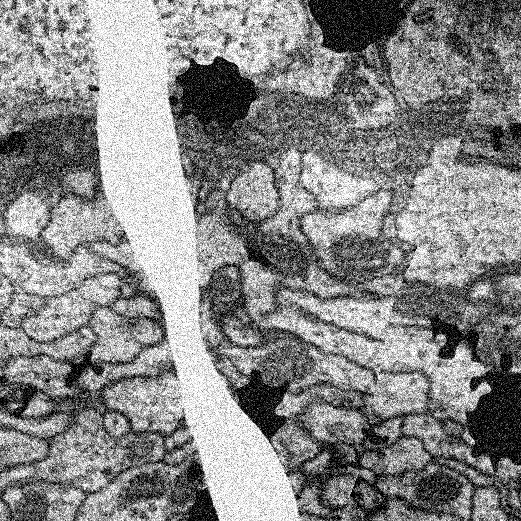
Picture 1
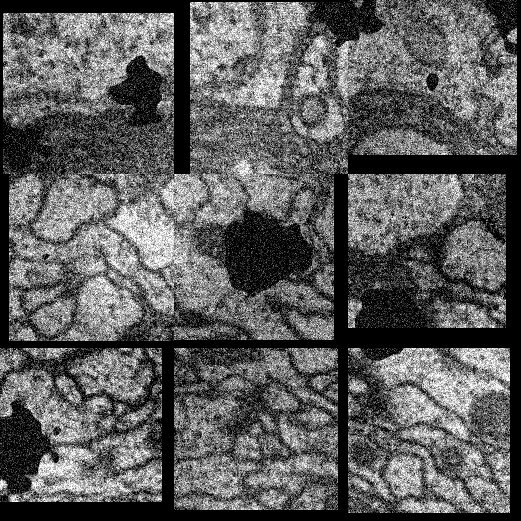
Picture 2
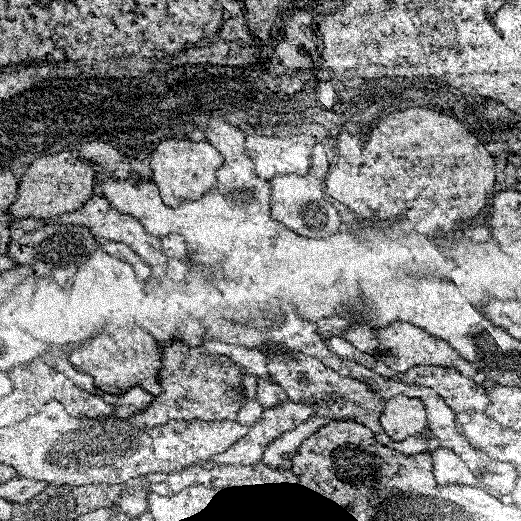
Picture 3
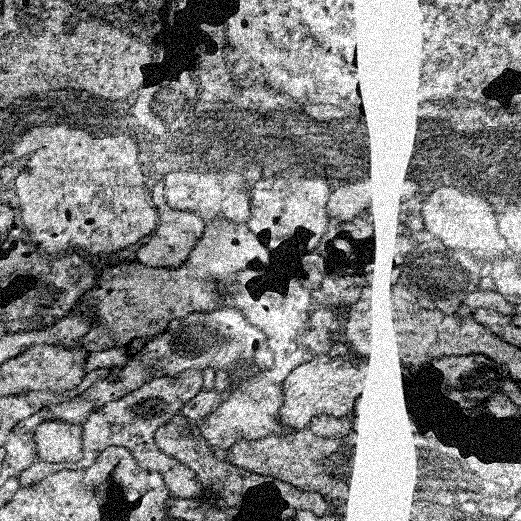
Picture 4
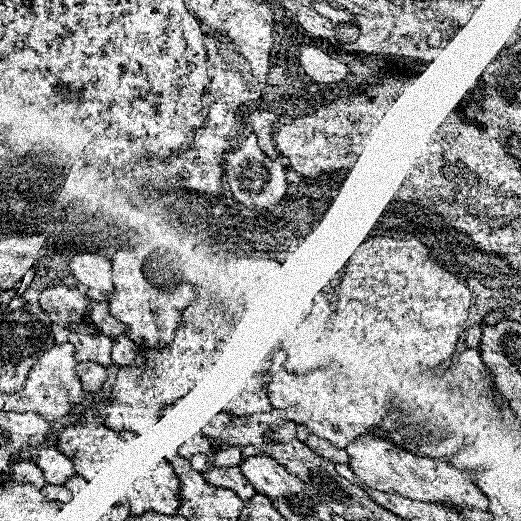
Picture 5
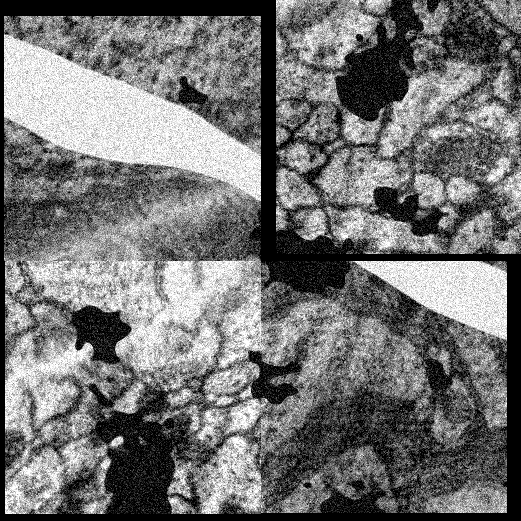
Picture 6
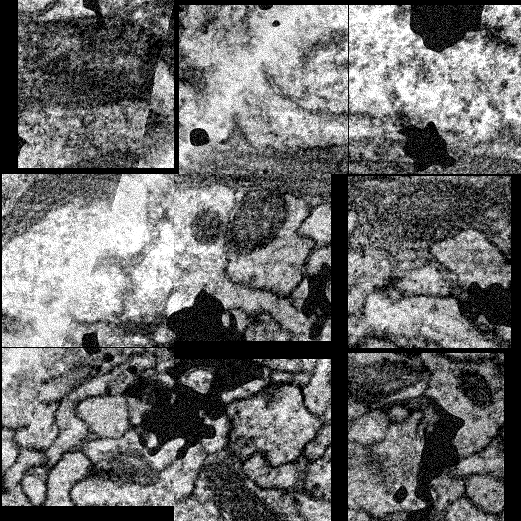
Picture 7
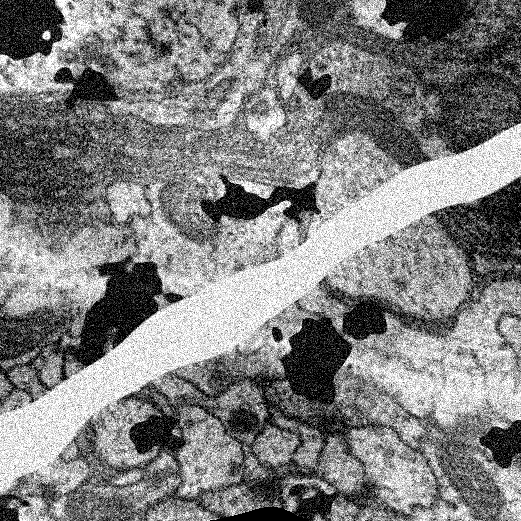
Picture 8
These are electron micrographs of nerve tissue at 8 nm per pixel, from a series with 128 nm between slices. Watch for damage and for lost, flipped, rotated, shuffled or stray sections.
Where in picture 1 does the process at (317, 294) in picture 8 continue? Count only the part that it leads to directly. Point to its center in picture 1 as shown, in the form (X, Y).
(345, 241)

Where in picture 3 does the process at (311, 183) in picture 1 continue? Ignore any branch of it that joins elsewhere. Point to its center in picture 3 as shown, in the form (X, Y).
(291, 155)

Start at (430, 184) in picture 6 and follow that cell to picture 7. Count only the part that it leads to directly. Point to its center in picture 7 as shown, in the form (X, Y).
(372, 427)

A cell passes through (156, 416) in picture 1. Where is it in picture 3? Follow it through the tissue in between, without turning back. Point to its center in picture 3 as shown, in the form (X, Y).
(124, 357)

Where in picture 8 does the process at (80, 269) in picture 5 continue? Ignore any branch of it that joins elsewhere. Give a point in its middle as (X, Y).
(126, 198)

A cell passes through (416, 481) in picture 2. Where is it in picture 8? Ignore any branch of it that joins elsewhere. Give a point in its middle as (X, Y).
(273, 448)

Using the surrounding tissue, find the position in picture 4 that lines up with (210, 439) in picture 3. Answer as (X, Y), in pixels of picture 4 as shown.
(244, 462)

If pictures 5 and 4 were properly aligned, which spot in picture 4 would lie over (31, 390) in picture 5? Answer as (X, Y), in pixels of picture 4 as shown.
(422, 332)

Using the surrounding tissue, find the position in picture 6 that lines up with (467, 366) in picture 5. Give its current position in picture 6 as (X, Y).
(29, 300)

